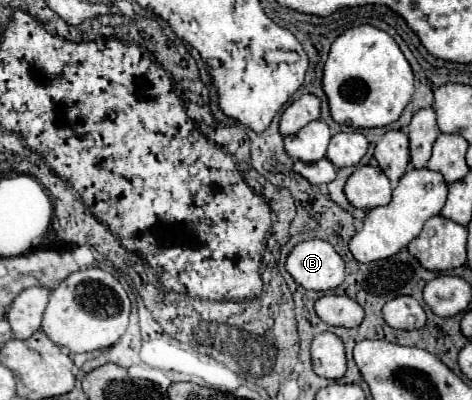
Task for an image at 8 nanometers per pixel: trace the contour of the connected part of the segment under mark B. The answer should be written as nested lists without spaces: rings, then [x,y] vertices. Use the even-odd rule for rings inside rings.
[[[327,240],[299,242],[287,256],[287,272],[307,290],[333,290],[341,286],[345,262]]]

